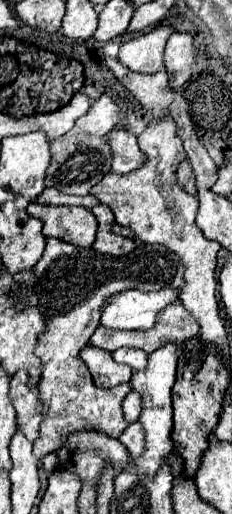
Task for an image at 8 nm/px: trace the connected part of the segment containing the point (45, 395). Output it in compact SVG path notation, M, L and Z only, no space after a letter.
M49 238L43 258L35 264L33 270L39 278L37 298L47 324L37 342L39 358L47 360L39 380L45 422L41 422L41 436L33 444L33 454L43 458L49 452L57 452L67 442L67 436L77 430L95 430L109 438L119 438L121 430L127 428L125 418L119 416L119 404L131 390L131 384L95 388L91 376L87 376L85 362L81 362L80 351L99 325L103 306L111 300L113 294L129 288L143 292L181 288L185 284L185 266L181 264L179 256L161 244L141 244L131 254L113 258L95 252L93 248L77 250L77 246Z

